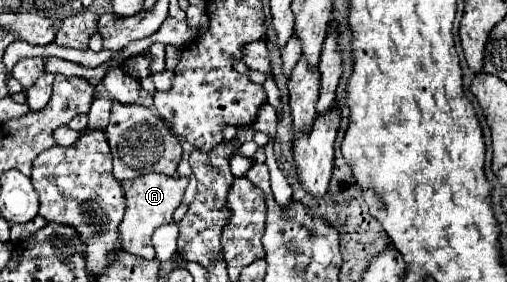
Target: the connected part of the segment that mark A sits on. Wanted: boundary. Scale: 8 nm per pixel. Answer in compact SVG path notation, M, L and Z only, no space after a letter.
M143 175L139 179L131 179L123 183L123 195L125 195L125 217L119 225L119 241L123 251L143 257L143 259L153 259L155 249L151 245L151 235L157 227L169 223L173 219L173 211L181 205L183 193L187 189L187 177L173 179L169 175Z

